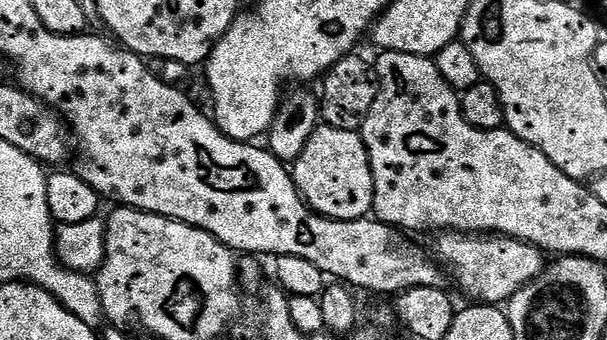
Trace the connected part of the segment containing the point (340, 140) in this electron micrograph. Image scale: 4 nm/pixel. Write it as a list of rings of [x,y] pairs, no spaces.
[[[327,123],[321,124],[310,135],[304,145],[300,158],[290,169],[292,180],[300,196],[308,202],[313,213],[324,217],[333,217],[335,221],[353,221],[359,217],[368,217],[372,213],[372,164],[368,158],[368,149],[364,146],[363,136],[351,129],[336,129]]]

